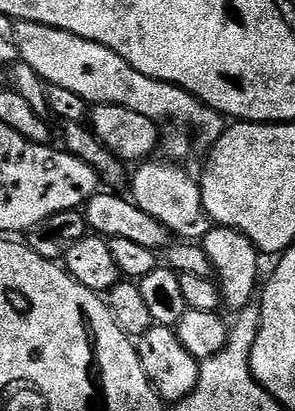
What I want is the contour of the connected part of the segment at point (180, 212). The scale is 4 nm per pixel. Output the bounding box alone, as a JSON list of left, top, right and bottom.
[129,159,213,243]

